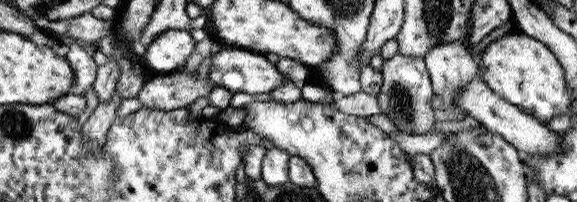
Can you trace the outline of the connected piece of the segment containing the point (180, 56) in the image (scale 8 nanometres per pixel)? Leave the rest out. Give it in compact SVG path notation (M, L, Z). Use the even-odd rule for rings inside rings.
M166 30L150 42L143 64L161 73L172 73L172 69L182 67L191 57L195 51L194 45L196 43L188 30Z

